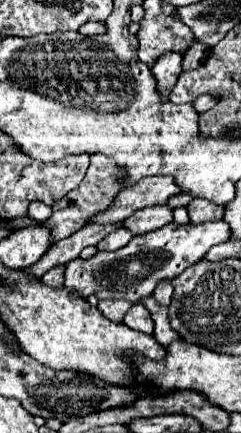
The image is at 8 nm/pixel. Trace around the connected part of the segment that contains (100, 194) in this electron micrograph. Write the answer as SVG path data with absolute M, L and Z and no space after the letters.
M103 154L91 156L91 166L87 170L87 176L79 184L79 188L71 190L67 196L63 196L59 202L55 202L51 218L45 220L45 222L41 222L41 226L47 226L47 230L51 230L51 242L59 242L59 240L71 236L73 232L77 232L79 228L83 228L83 224L93 214L109 208L109 204L115 200L117 192L121 190L121 186L117 184L119 174L121 174L119 168L109 158L105 158Z

